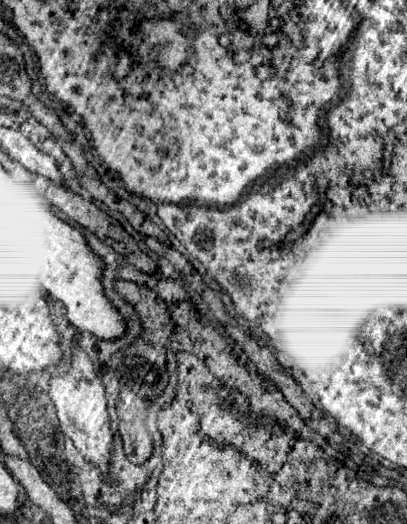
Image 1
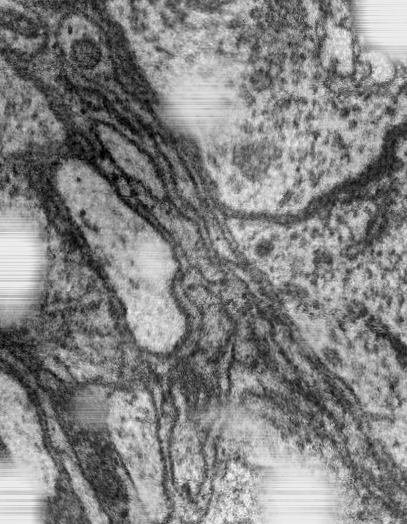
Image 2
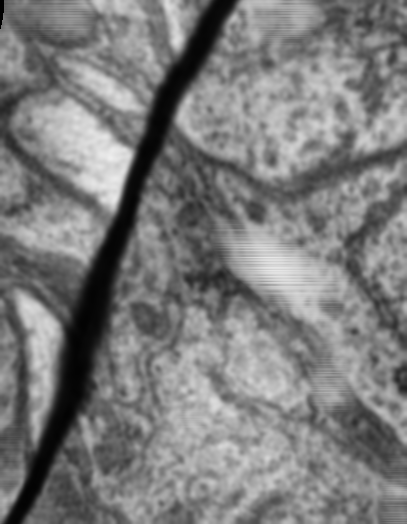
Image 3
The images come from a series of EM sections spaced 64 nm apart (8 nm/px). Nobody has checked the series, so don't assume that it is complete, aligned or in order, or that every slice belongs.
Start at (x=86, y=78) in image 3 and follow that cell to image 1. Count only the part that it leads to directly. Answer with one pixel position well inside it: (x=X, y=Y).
(x=22, y=150)

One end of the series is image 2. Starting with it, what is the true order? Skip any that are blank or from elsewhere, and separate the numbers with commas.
2, 1, 3

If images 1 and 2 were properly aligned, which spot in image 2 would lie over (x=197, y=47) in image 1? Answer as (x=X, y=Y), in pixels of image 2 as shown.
(x=295, y=63)

